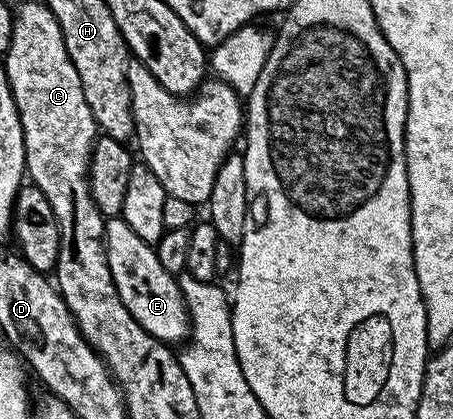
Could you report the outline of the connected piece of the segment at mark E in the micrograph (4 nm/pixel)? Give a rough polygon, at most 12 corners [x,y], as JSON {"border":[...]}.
{"border":[[122,216],[106,219],[103,247],[133,320],[182,343],[187,305],[155,246]]}

